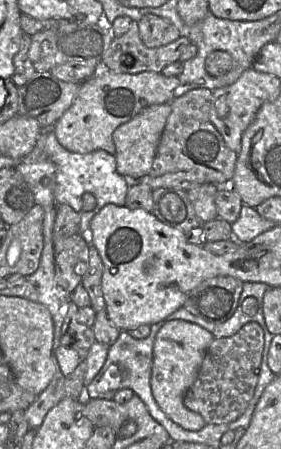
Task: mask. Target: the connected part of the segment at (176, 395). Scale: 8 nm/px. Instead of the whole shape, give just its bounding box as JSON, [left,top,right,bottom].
[151,321,215,431]

